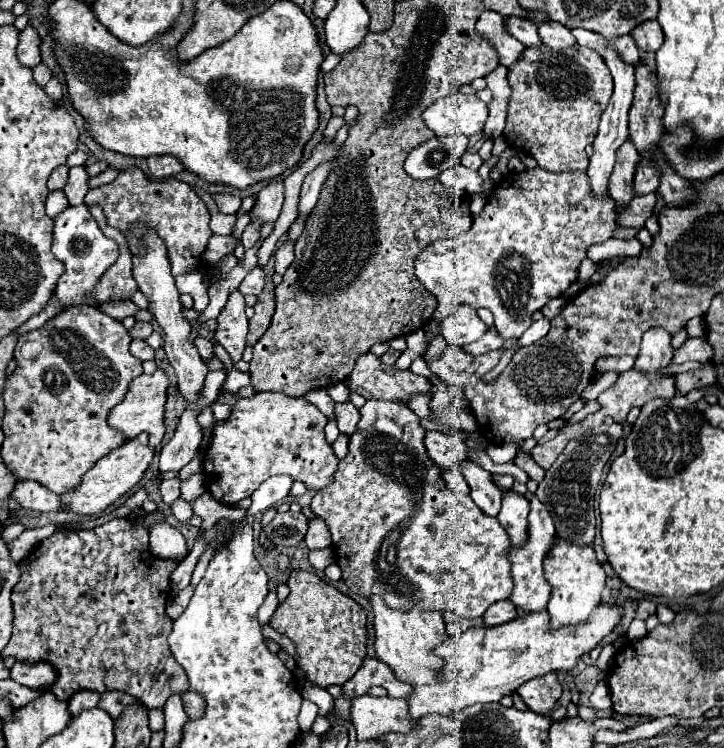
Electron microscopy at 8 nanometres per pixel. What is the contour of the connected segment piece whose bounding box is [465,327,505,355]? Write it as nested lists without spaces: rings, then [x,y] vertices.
[[[489,327],[489,331],[475,343],[467,345],[465,351],[471,353],[471,355],[481,355],[481,353],[487,353],[487,351],[493,351],[493,349],[501,349],[503,347],[503,337],[495,331],[495,327]]]

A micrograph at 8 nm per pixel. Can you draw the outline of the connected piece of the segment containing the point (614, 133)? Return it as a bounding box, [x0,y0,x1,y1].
[575,29,635,199]

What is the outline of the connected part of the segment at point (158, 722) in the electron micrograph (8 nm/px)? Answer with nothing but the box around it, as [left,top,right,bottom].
[149,709,165,731]

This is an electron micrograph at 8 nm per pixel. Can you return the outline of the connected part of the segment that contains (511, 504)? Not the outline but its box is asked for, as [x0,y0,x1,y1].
[497,489,529,545]

